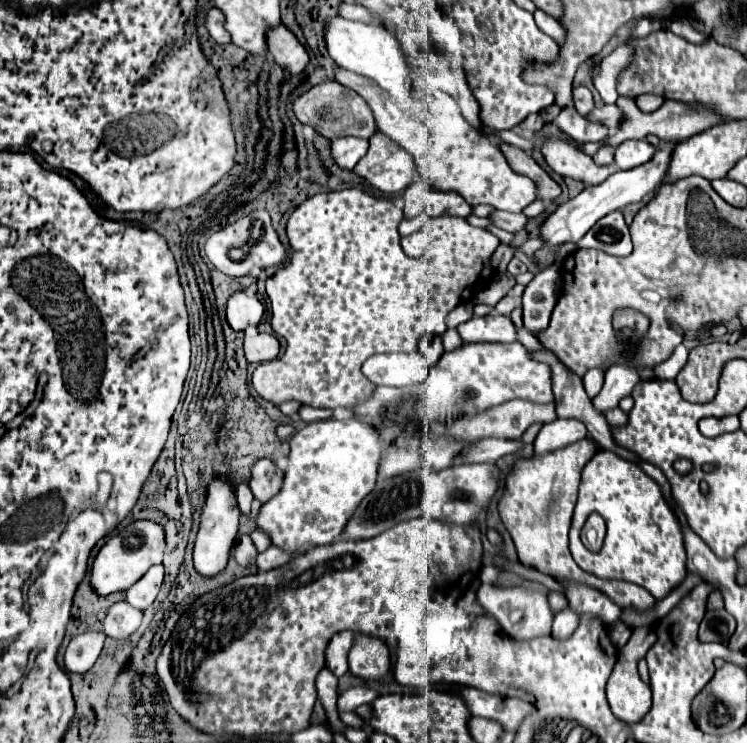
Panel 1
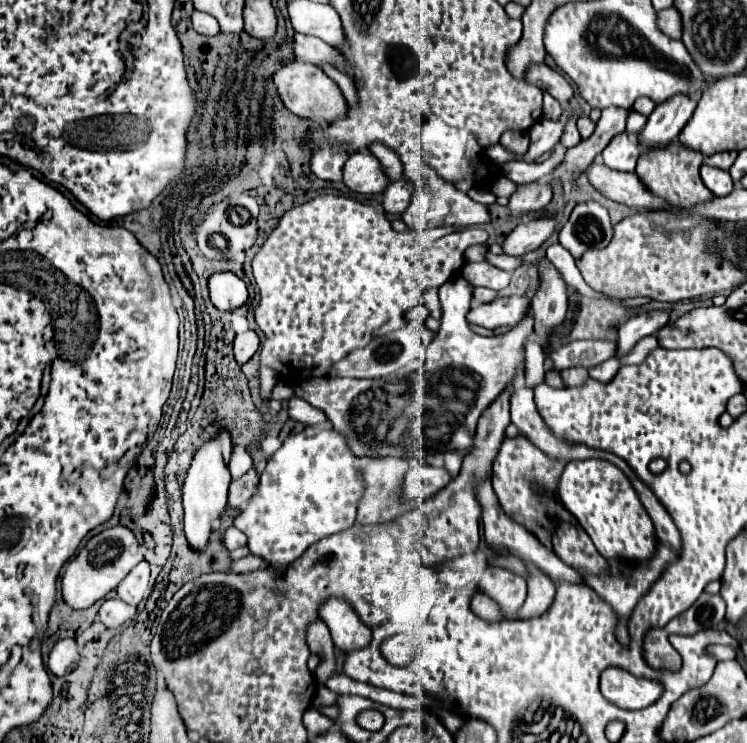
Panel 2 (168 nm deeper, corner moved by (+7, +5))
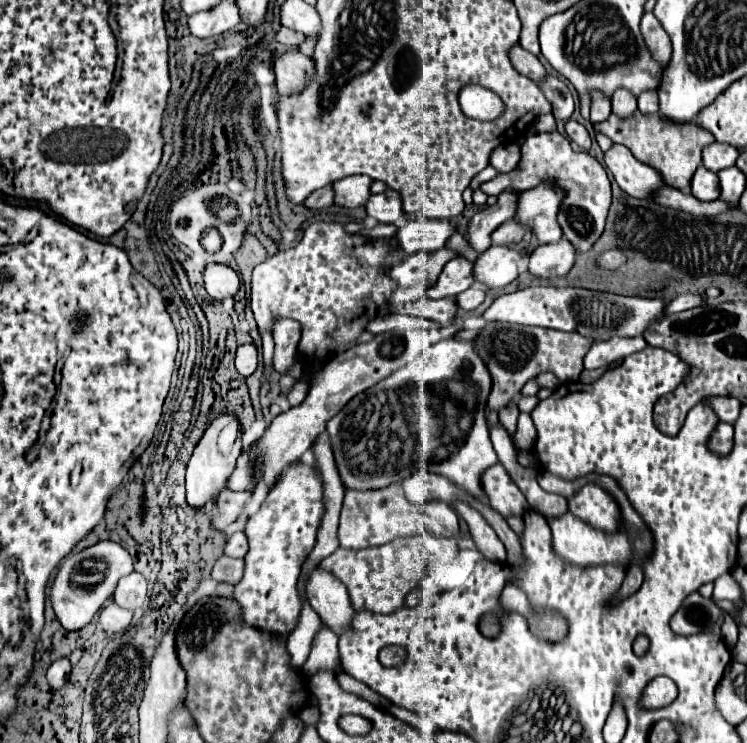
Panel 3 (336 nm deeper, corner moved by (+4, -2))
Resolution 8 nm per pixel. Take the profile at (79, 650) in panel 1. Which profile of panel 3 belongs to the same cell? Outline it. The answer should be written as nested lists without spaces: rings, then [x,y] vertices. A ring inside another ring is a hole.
[[[59,658],[59,660],[55,660],[55,662],[49,666],[49,670],[47,670],[47,682],[49,682],[49,686],[51,686],[51,688],[61,688],[61,686],[65,684],[69,672],[71,672],[69,658]]]

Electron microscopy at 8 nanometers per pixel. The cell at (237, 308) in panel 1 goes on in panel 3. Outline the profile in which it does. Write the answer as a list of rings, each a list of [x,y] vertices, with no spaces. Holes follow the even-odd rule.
[[[207,264],[203,278],[211,298],[223,300],[227,294],[237,294],[239,290],[239,278],[235,270],[225,264]]]

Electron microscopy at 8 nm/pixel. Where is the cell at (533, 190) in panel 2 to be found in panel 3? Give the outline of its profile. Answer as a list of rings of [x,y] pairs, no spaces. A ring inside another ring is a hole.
[[[509,220],[509,222],[501,224],[501,226],[491,234],[491,240],[493,240],[493,244],[497,244],[497,246],[515,246],[515,244],[521,242],[525,230],[527,230],[525,226]]]

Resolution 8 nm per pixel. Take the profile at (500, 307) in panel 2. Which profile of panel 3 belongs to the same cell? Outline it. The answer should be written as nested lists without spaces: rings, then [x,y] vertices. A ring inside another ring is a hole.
[[[529,286],[511,294],[499,296],[487,310],[485,320],[501,320],[513,324],[543,326],[555,330],[569,330],[587,336],[593,342],[603,342],[613,336],[639,336],[643,330],[663,314],[667,302],[663,298],[639,298],[619,296],[609,292],[591,292],[585,288],[561,288],[561,286]]]

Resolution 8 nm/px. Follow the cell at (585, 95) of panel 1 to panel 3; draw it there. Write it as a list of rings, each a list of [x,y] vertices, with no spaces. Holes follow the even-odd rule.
[[[515,44],[515,48],[511,50],[511,64],[515,64],[515,68],[523,76],[527,76],[527,78],[531,78],[535,82],[539,82],[541,78],[547,76],[547,72],[545,72],[543,64],[539,62],[539,58],[535,54],[523,50],[519,44]]]

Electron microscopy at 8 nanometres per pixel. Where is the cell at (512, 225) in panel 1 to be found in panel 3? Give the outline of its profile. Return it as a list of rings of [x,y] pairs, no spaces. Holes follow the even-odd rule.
[[[415,218],[397,230],[399,246],[405,256],[417,252],[433,252],[445,246],[445,240],[453,234],[453,226],[447,220]]]

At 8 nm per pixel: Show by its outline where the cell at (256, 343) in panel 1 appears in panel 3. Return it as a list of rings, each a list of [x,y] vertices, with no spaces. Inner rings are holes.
[[[243,344],[237,348],[235,366],[237,366],[237,372],[243,376],[251,376],[257,370],[257,348],[255,348],[255,344]]]

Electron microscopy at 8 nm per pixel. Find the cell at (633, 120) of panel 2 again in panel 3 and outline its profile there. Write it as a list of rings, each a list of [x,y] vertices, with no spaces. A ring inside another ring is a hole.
[[[619,88],[619,92],[615,92],[615,96],[611,96],[611,102],[613,102],[613,112],[621,118],[627,118],[637,110],[637,98],[629,96],[629,92],[625,88]]]

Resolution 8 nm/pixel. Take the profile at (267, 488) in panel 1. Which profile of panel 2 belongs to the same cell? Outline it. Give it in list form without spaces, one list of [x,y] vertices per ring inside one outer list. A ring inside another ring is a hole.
[[[250,469],[238,481],[232,481],[230,493],[228,493],[228,505],[231,508],[244,511],[248,506],[248,501],[252,499],[252,493],[256,491],[258,483],[260,483],[260,477],[258,477],[258,473],[254,469]]]

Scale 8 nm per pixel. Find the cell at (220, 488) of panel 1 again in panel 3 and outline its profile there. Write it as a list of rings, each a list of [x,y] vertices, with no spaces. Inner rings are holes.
[[[223,412],[215,416],[207,428],[199,444],[195,446],[191,460],[187,464],[187,502],[193,508],[203,508],[207,502],[213,502],[217,494],[225,488],[227,478],[235,470],[235,462],[241,454],[241,426],[235,414]]]

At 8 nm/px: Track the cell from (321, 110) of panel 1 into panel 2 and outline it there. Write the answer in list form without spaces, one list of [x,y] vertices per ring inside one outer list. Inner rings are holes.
[[[292,61],[276,71],[274,83],[278,87],[282,103],[302,119],[320,119],[322,123],[336,123],[336,119],[348,115],[348,103],[342,89],[320,67],[302,61]]]

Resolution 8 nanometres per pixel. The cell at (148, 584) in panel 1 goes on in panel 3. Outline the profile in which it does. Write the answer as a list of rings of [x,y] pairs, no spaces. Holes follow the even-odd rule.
[[[137,572],[123,576],[113,592],[113,598],[121,608],[129,608],[129,610],[141,608],[147,598],[147,580]]]

